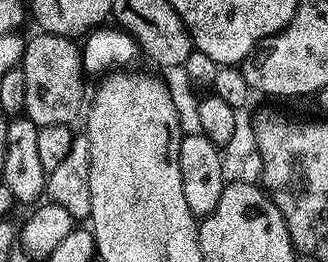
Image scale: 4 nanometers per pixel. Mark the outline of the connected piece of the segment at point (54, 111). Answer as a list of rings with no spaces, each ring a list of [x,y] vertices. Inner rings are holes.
[[[36,32],[24,43],[22,69],[26,76],[26,104],[24,114],[35,126],[62,124],[72,126],[75,118],[81,117],[86,106],[84,78],[86,71],[82,50],[67,34],[45,34]]]

